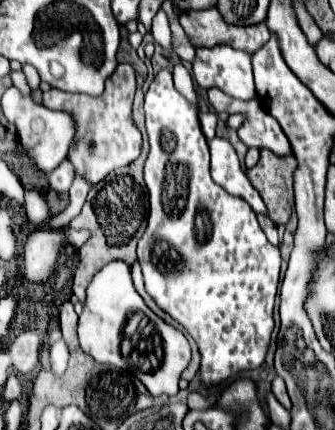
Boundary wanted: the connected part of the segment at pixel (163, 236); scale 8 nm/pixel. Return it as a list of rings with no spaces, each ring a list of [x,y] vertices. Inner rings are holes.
[[[162,69],[150,83],[144,97],[144,111],[150,137],[150,153],[144,165],[144,181],[150,193],[150,215],[146,233],[138,241],[138,261],[146,291],[156,305],[174,317],[198,343],[202,355],[202,381],[206,385],[218,385],[238,377],[242,371],[258,369],[266,359],[274,331],[280,251],[266,239],[248,203],[212,181],[208,143],[200,127],[200,111],[176,91],[168,69]],[[182,179],[186,179],[188,185],[186,203],[182,203]]]

